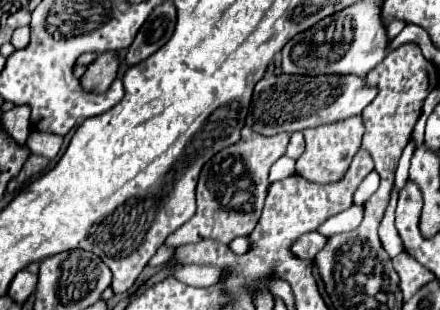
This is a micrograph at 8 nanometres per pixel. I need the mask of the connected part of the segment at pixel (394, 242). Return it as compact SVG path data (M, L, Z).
M395 189L391 193L391 201L389 201L389 207L385 211L385 217L379 225L379 238L383 243L383 248L389 254L391 258L397 256L399 253L404 251L404 246L399 233L395 227Z

